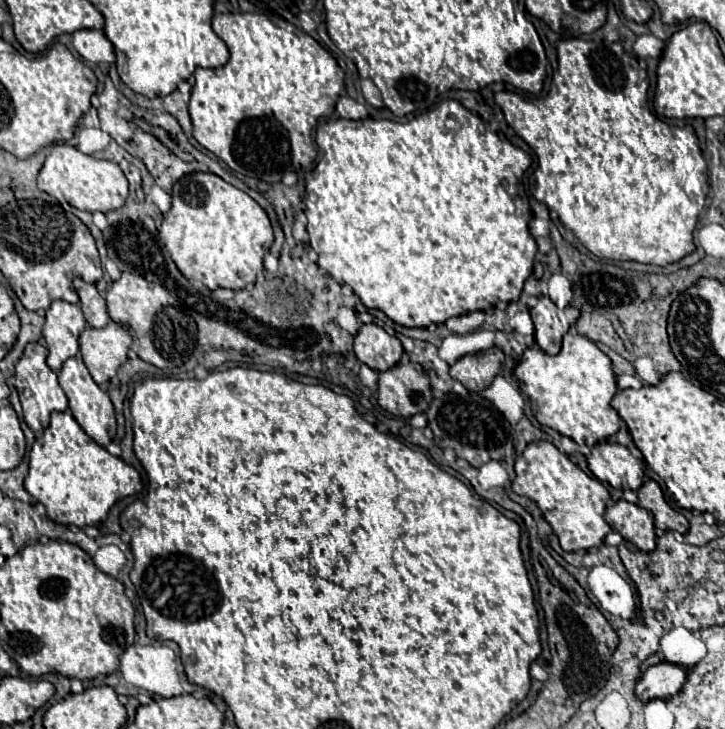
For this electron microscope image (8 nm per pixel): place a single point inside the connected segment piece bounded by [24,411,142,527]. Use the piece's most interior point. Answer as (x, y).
(77, 481)

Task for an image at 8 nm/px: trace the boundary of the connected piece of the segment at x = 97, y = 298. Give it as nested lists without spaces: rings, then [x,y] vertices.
[[[76,277],[74,279],[74,287],[76,287],[78,295],[80,295],[80,307],[84,311],[86,323],[90,327],[104,327],[110,321],[110,317],[108,317],[108,311],[106,311],[106,301],[98,293],[96,285],[94,283],[86,283],[80,277]]]

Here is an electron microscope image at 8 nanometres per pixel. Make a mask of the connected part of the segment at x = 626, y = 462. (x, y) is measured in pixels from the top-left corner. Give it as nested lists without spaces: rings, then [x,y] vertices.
[[[598,443],[590,449],[588,467],[596,479],[616,489],[638,489],[644,477],[644,465],[626,447],[616,443]]]

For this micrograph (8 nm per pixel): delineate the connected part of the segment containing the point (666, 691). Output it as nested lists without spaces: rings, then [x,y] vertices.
[[[660,661],[644,671],[642,679],[636,685],[636,697],[642,701],[656,697],[666,699],[684,687],[686,677],[688,673],[680,665],[666,665],[666,661]]]

